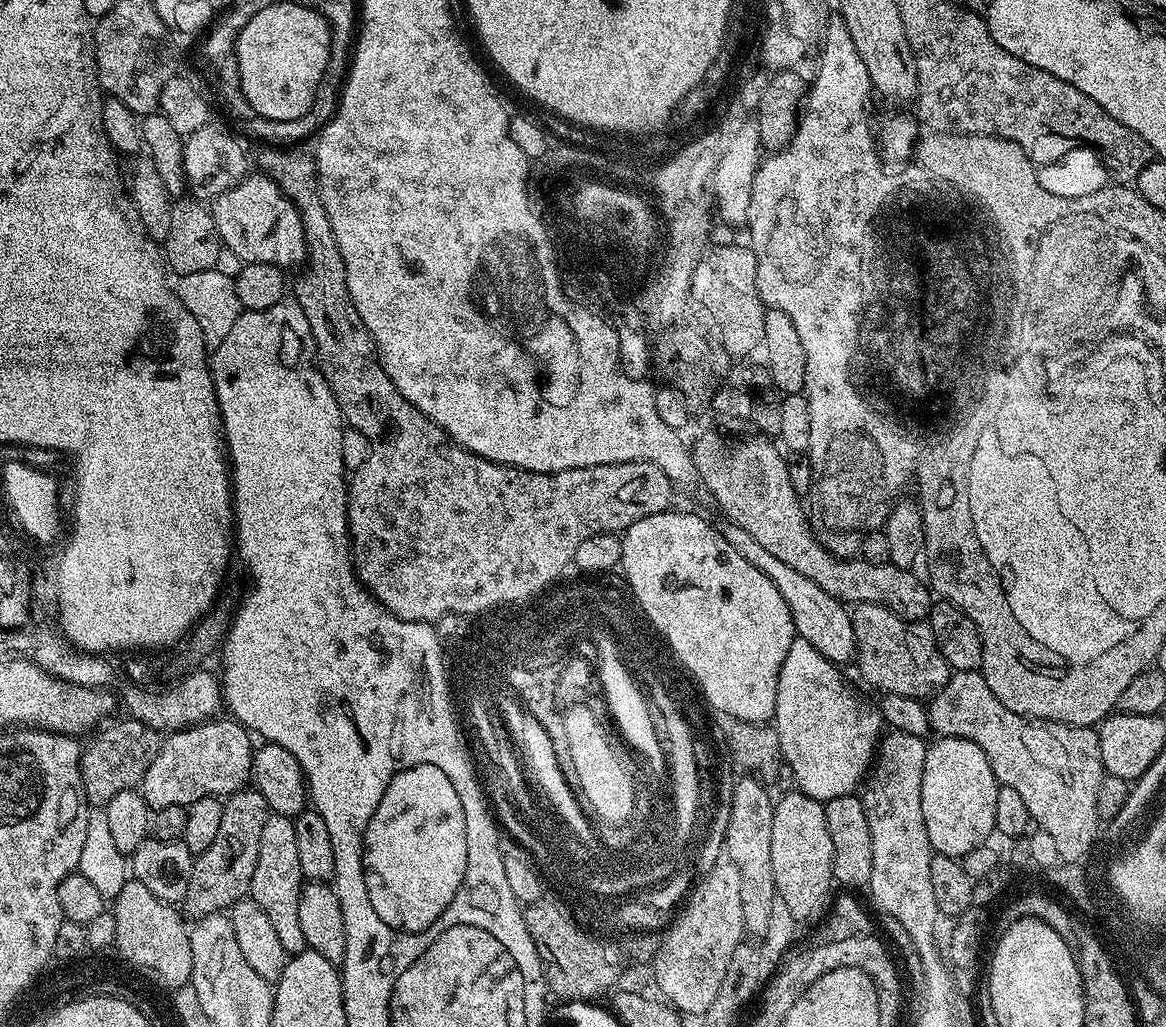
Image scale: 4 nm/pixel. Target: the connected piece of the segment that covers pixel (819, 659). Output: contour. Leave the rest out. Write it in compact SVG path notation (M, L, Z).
M796 637L779 671L775 694L772 724L778 734L780 755L792 768L797 789L823 804L830 798L853 795L857 791L871 767L884 728L879 709L854 690L841 672L837 665L818 653L810 642Z

